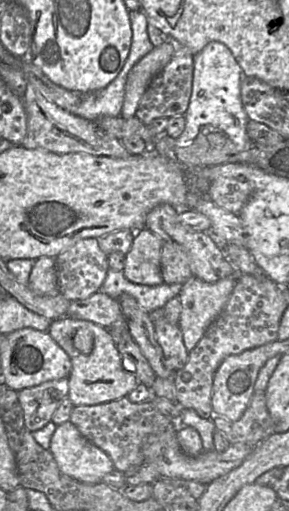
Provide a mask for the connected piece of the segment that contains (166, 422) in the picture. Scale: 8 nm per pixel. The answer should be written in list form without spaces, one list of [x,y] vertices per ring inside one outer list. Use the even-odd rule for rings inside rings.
[[[128,397],[96,405],[74,406],[70,421],[86,439],[110,457],[114,469],[120,472],[144,462],[143,443],[149,435],[175,430],[175,424],[158,411],[151,399],[133,403]]]

